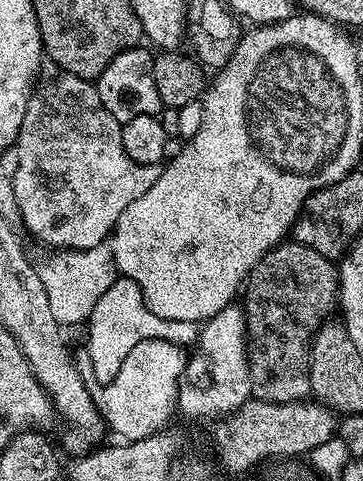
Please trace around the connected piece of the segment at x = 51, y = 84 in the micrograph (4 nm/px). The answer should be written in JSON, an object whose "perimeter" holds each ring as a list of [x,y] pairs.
{"perimeter":[[[59,72],[58,77],[39,80],[28,99],[24,123],[20,123],[16,148],[20,163],[16,163],[16,207],[23,225],[42,245],[54,251],[90,249],[103,244],[111,236],[114,224],[124,211],[162,174],[162,165],[141,165],[128,159],[124,151],[122,122],[117,121],[100,103],[97,84],[71,73]]]}

